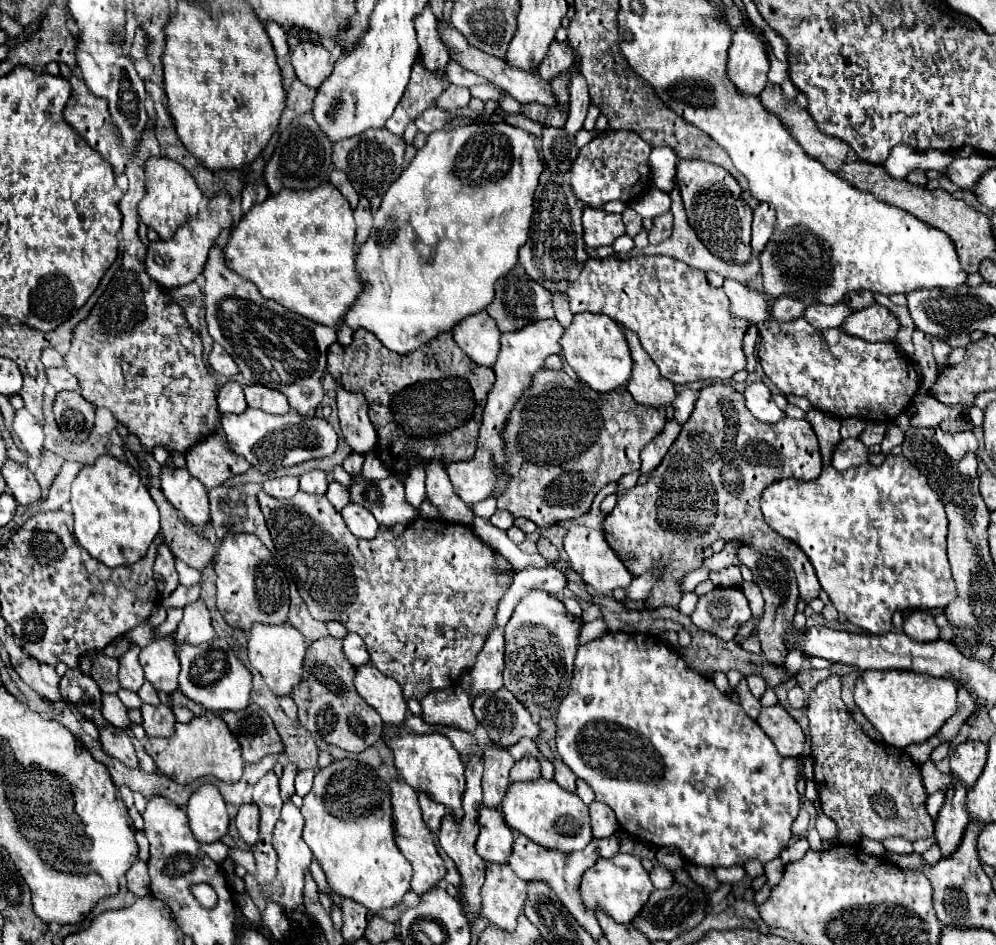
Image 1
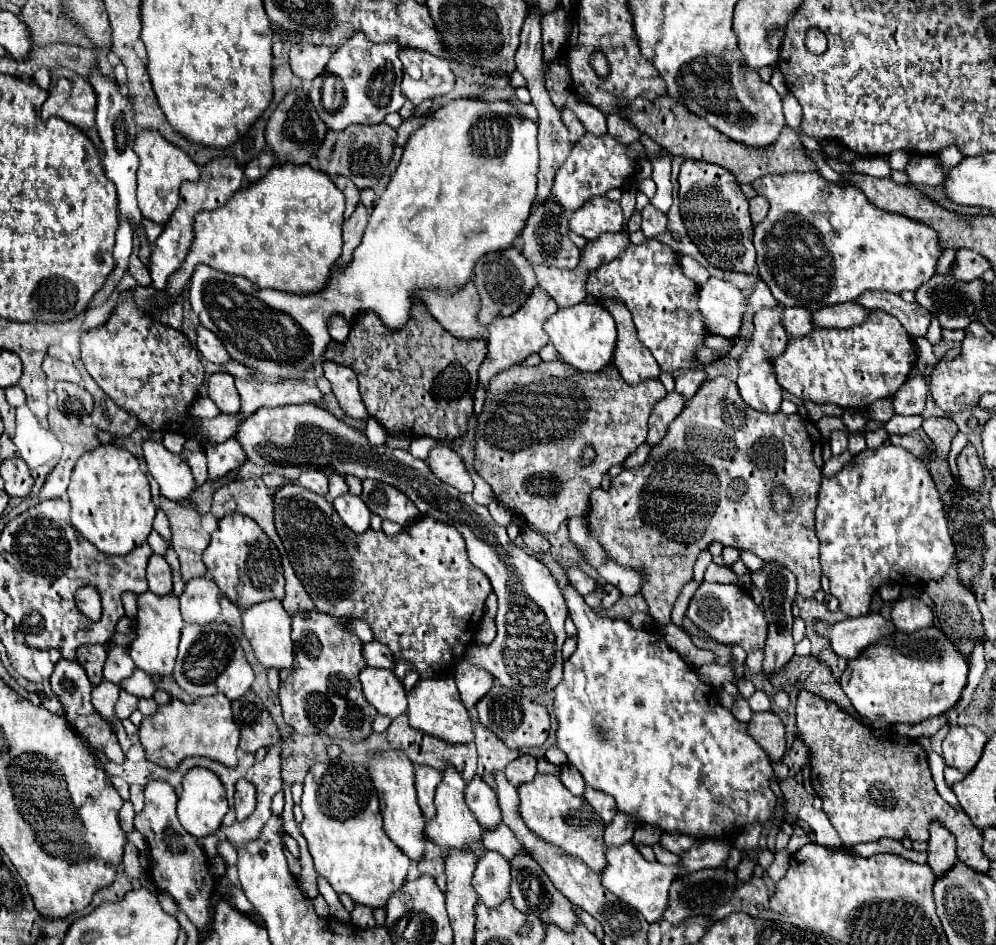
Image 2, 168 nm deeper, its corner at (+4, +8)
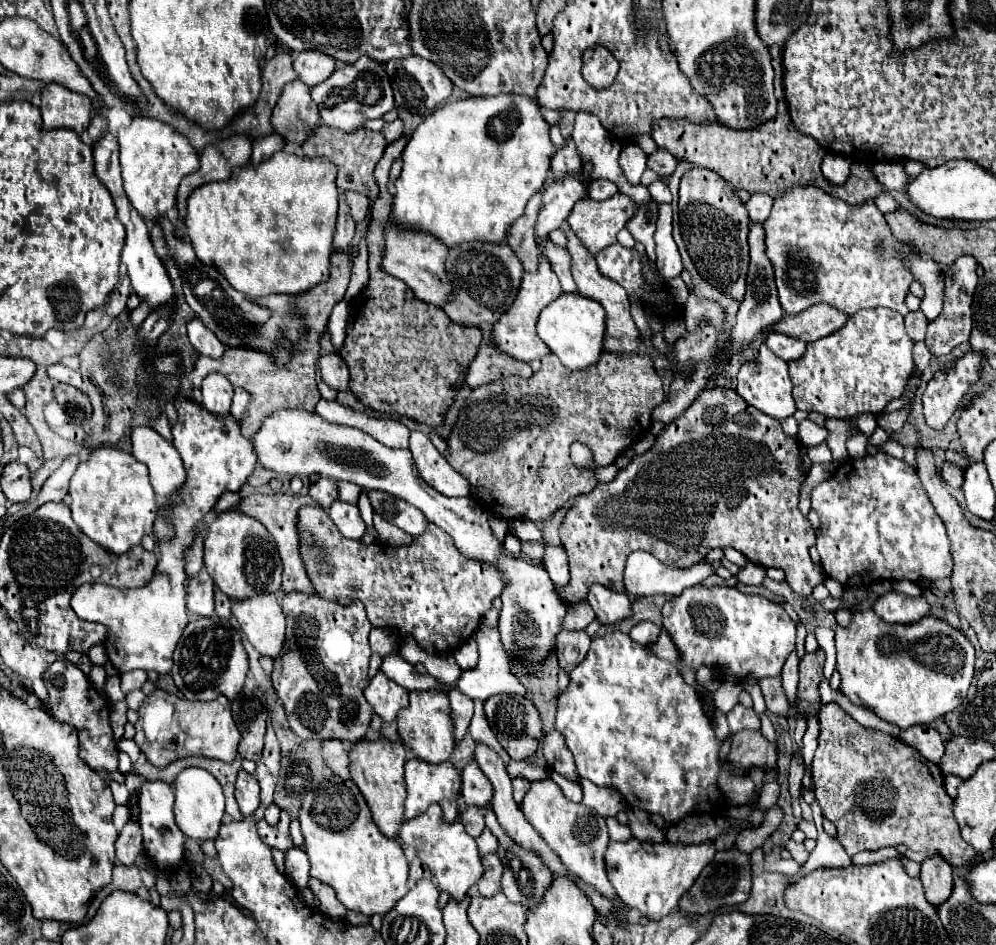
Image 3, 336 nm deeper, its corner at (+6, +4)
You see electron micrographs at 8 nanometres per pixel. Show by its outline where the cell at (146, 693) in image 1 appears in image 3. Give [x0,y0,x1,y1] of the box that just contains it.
[121,670,147,694]

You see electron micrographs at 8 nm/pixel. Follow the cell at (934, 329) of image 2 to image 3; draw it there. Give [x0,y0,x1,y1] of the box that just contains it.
[907,256,943,320]

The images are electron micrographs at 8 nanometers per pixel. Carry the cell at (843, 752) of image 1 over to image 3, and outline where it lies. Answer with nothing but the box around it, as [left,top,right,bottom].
[811,704,977,866]

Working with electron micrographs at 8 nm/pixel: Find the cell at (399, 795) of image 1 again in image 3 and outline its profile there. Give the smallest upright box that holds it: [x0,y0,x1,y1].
[349,736,407,838]

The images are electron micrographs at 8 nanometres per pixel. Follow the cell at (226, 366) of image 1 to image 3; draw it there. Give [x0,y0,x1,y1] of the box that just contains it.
[187,318,225,358]

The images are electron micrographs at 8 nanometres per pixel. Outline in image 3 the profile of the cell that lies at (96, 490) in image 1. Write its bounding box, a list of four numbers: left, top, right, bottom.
[69,446,157,554]

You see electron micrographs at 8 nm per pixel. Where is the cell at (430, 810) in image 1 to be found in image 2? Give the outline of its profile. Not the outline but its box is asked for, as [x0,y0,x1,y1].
[415,766,441,820]

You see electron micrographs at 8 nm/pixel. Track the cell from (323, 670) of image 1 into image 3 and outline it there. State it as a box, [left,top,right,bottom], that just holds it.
[273,592,373,742]

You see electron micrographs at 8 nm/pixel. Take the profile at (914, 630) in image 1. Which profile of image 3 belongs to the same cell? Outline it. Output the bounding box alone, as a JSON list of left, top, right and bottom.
[873,592,929,624]

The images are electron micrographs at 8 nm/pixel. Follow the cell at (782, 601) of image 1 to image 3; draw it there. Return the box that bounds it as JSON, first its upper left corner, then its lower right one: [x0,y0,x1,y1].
[759,676,789,716]

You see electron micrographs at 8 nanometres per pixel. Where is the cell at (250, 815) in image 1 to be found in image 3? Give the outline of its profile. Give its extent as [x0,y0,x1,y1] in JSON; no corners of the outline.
[235,770,259,816]

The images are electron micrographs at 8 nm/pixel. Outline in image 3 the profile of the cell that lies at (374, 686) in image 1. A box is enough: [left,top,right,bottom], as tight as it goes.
[365,670,409,722]

